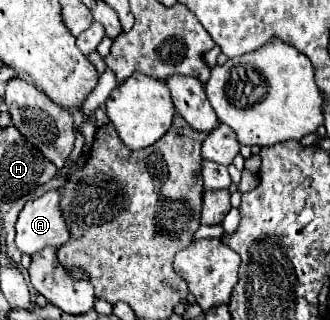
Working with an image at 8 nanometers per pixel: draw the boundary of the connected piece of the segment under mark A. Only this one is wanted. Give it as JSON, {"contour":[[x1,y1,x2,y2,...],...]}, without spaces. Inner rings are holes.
{"contour":[[50,190,30,200,18,214,16,246,22,254,36,254,42,248,58,248,68,240,68,226,60,212,60,192]]}

